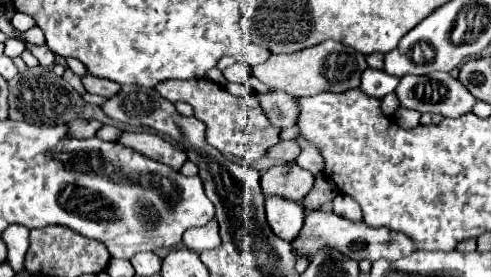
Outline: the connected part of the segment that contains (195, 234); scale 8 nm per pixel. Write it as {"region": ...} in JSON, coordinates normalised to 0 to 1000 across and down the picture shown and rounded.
{"region":[[[426,798],[413,819],[389,819],[373,848],[373,884],[389,906],[418,906],[418,899],[438,899],[450,877],[446,863],[446,812],[442,798]]]}

